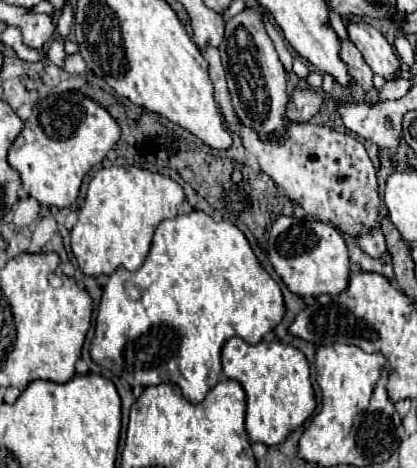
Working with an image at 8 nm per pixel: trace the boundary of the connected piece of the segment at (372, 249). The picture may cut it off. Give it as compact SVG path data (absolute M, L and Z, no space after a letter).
M380 227L374 229L372 233L366 233L366 235L358 237L358 245L366 255L370 255L374 259L382 259L388 253L386 241L384 241L384 235L382 235Z

